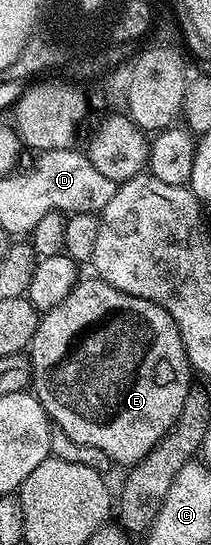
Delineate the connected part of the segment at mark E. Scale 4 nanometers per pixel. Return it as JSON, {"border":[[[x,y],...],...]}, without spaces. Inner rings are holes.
{"border":[[[99,278],[91,279],[81,279],[72,287],[70,294],[66,294],[66,298],[58,302],[58,306],[54,306],[49,312],[41,315],[40,325],[36,328],[34,338],[26,349],[28,363],[32,369],[30,388],[40,405],[46,410],[48,419],[55,427],[61,428],[67,436],[74,438],[74,442],[82,442],[86,446],[98,446],[98,450],[102,450],[117,465],[133,466],[175,425],[179,414],[183,412],[183,403],[189,396],[188,383],[194,380],[194,373],[189,365],[178,326],[174,318],[170,318],[170,314],[162,310],[162,306],[126,294]]]}

